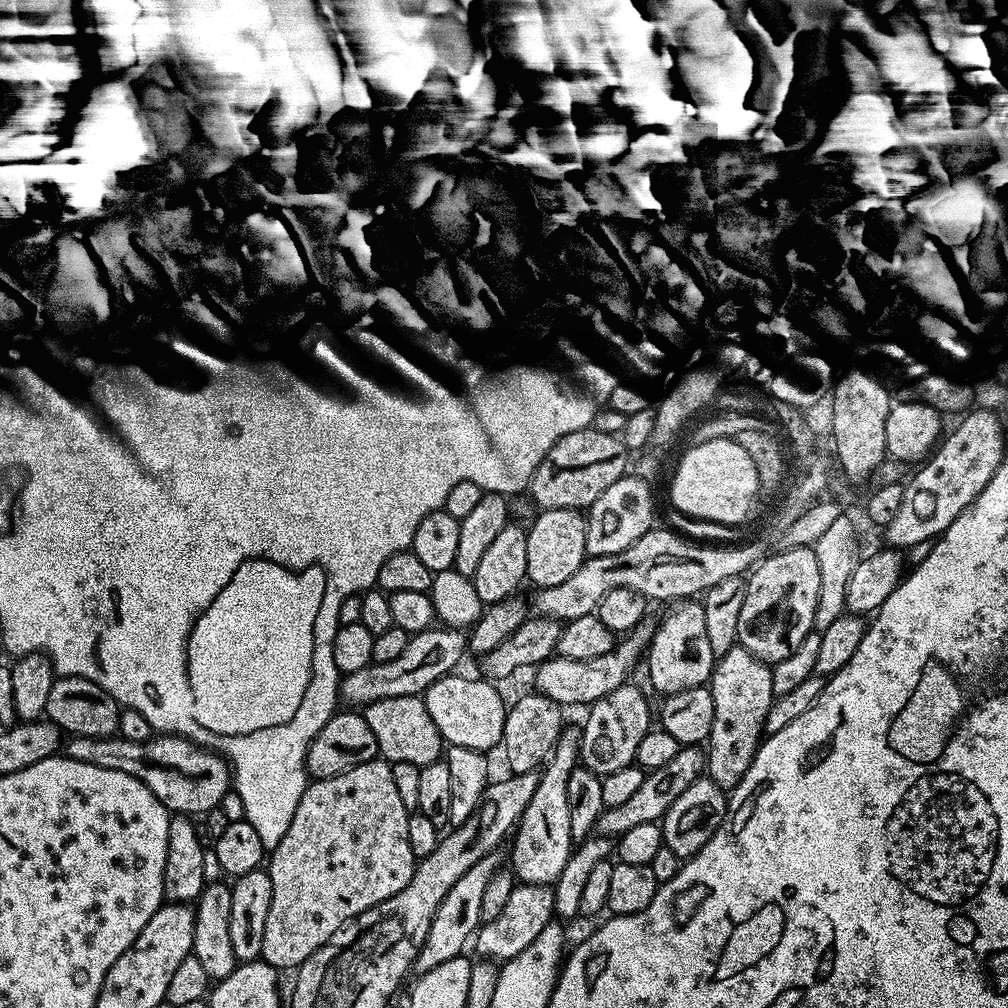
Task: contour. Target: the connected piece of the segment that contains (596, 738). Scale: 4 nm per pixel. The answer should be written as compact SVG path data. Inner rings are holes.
M635 691L614 694L606 702L596 705L587 713L586 750L583 771L591 779L603 782L637 767L642 754L642 742L650 735L648 712Z

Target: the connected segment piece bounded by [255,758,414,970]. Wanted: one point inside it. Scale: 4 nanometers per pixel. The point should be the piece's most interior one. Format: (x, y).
(345, 849)

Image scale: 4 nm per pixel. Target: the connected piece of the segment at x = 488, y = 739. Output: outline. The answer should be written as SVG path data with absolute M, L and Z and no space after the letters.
M452 678L447 682L441 683L431 693L430 699L434 714L438 718L438 722L446 734L448 743L453 749L474 750L478 754L491 757L493 755L492 752L498 751L499 748L501 751L507 745L514 704L508 701L508 696L504 693L507 691L499 684L483 684L477 680L467 678L461 678L461 680L456 679Z

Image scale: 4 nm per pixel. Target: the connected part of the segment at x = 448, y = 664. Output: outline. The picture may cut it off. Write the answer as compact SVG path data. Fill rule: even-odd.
M435 634L417 639L410 650L398 662L385 668L375 666L366 670L354 670L337 675L336 685L332 691L335 711L340 714L366 714L369 709L384 701L394 698L410 698L431 693L441 682L453 675L456 667L461 667L461 641L453 635Z

